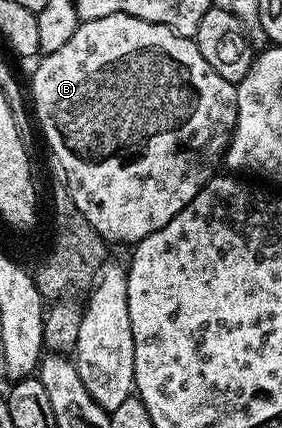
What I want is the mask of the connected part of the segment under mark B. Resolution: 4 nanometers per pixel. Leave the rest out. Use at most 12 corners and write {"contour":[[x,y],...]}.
{"contour":[[83,21],[28,82],[107,243],[223,165],[238,92],[193,38]]}

